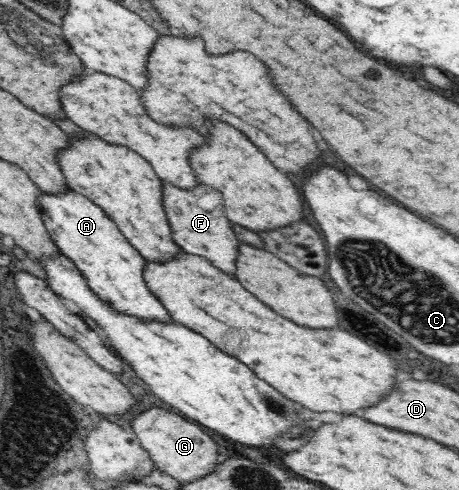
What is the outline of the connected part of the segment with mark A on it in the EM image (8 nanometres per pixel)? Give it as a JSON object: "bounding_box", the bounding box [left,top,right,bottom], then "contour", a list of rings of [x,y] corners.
{"bounding_box":[38,189,171,323],"contour":[[[71,189],[57,194],[41,191],[38,203],[42,206],[42,221],[51,239],[62,255],[75,263],[99,299],[107,302],[115,311],[139,317],[143,321],[168,323],[171,320],[162,302],[147,288],[143,256],[100,206]]]}

